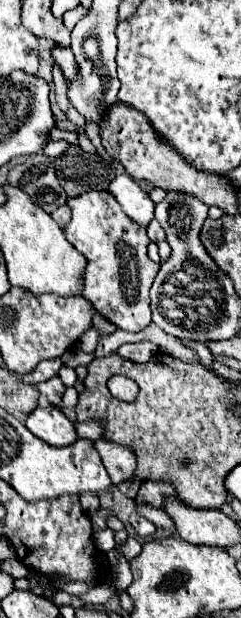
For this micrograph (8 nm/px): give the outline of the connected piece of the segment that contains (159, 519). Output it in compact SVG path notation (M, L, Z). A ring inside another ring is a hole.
M137 505L137 513L143 515L145 519L149 519L155 527L171 531L173 535L177 535L177 527L175 527L173 519L163 509L155 509L155 507L149 507L149 505Z

